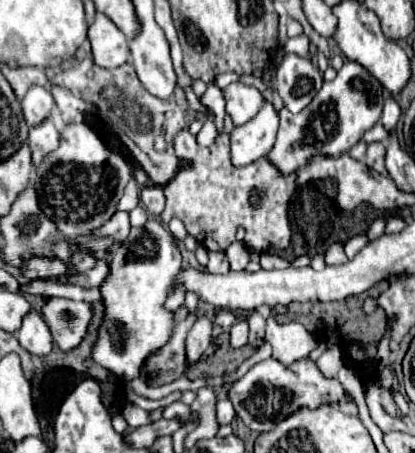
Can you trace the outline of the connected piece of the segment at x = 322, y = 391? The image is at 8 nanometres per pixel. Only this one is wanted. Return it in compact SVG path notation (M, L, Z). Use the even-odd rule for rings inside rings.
M269 357L255 363L239 381L235 381L229 391L229 399L233 401L237 415L251 431L267 433L297 409L319 409L321 405L339 405L347 401L345 393L343 385L337 379L327 379L309 357L299 359L293 365L283 365Z

